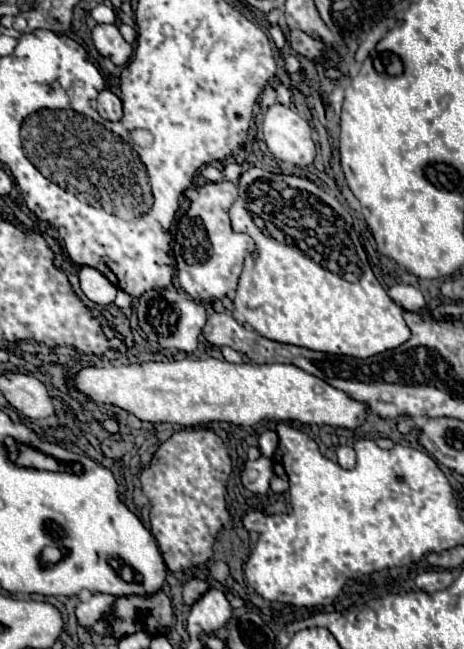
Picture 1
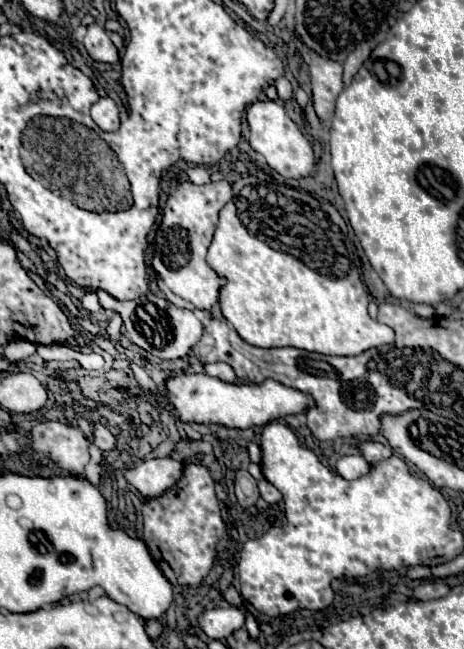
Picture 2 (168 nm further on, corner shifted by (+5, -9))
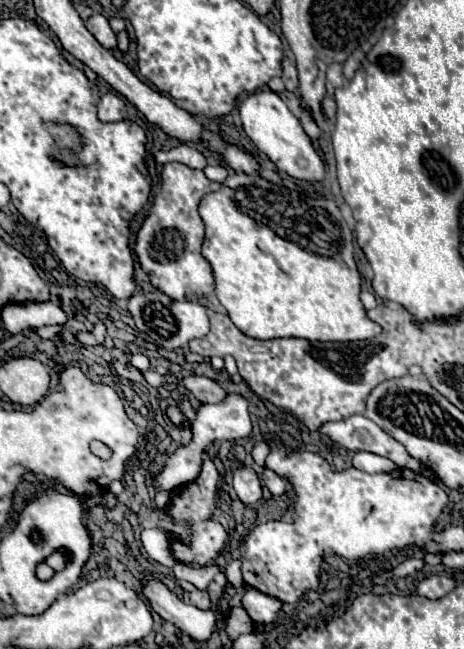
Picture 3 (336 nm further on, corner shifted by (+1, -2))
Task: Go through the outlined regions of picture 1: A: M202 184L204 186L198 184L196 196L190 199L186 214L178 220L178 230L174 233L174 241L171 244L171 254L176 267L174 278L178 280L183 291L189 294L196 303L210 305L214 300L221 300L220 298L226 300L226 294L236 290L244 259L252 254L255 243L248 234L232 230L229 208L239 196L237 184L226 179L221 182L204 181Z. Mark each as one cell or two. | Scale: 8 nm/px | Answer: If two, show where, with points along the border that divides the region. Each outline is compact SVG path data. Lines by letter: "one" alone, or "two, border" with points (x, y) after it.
A: one

